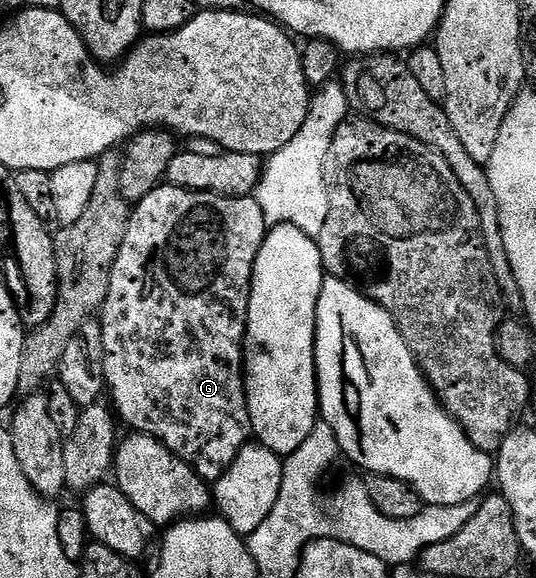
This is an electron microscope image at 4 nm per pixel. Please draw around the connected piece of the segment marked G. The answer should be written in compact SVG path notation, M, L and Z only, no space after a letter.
M160 184L149 196L134 203L129 220L129 228L125 232L125 240L121 240L121 248L117 252L117 260L113 264L111 283L107 299L101 311L101 325L105 340L105 390L111 394L110 405L117 415L118 421L123 422L134 433L148 434L156 438L161 445L169 448L197 476L207 483L213 484L237 460L237 452L252 441L251 417L247 407L247 384L243 376L243 337L247 331L247 313L249 312L249 296L251 295L251 277L257 260L257 252L265 248L268 241L269 223L261 212L261 204L255 197L226 198L205 192L193 192L185 188Z

